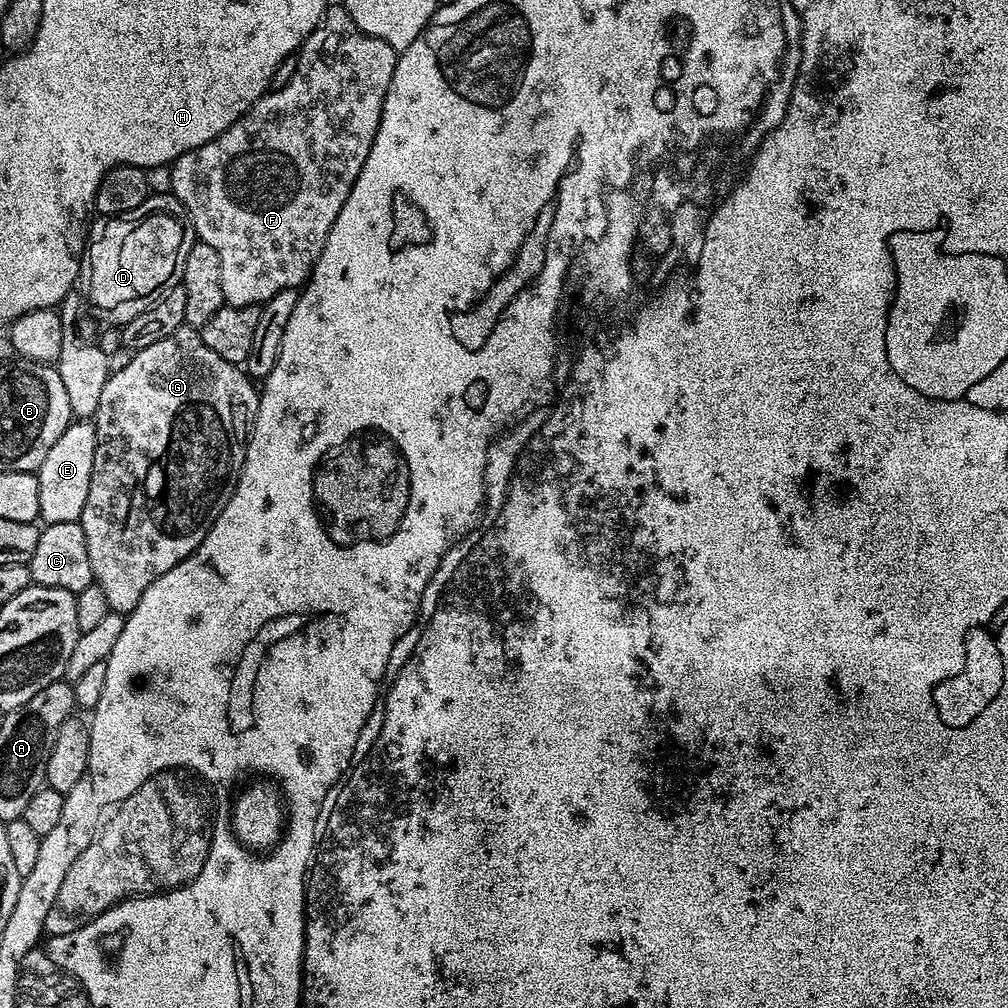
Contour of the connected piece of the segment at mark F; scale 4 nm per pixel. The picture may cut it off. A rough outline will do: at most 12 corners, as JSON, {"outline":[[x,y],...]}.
{"outline":[[329,7],[172,161],[230,306],[308,283],[397,55]]}

